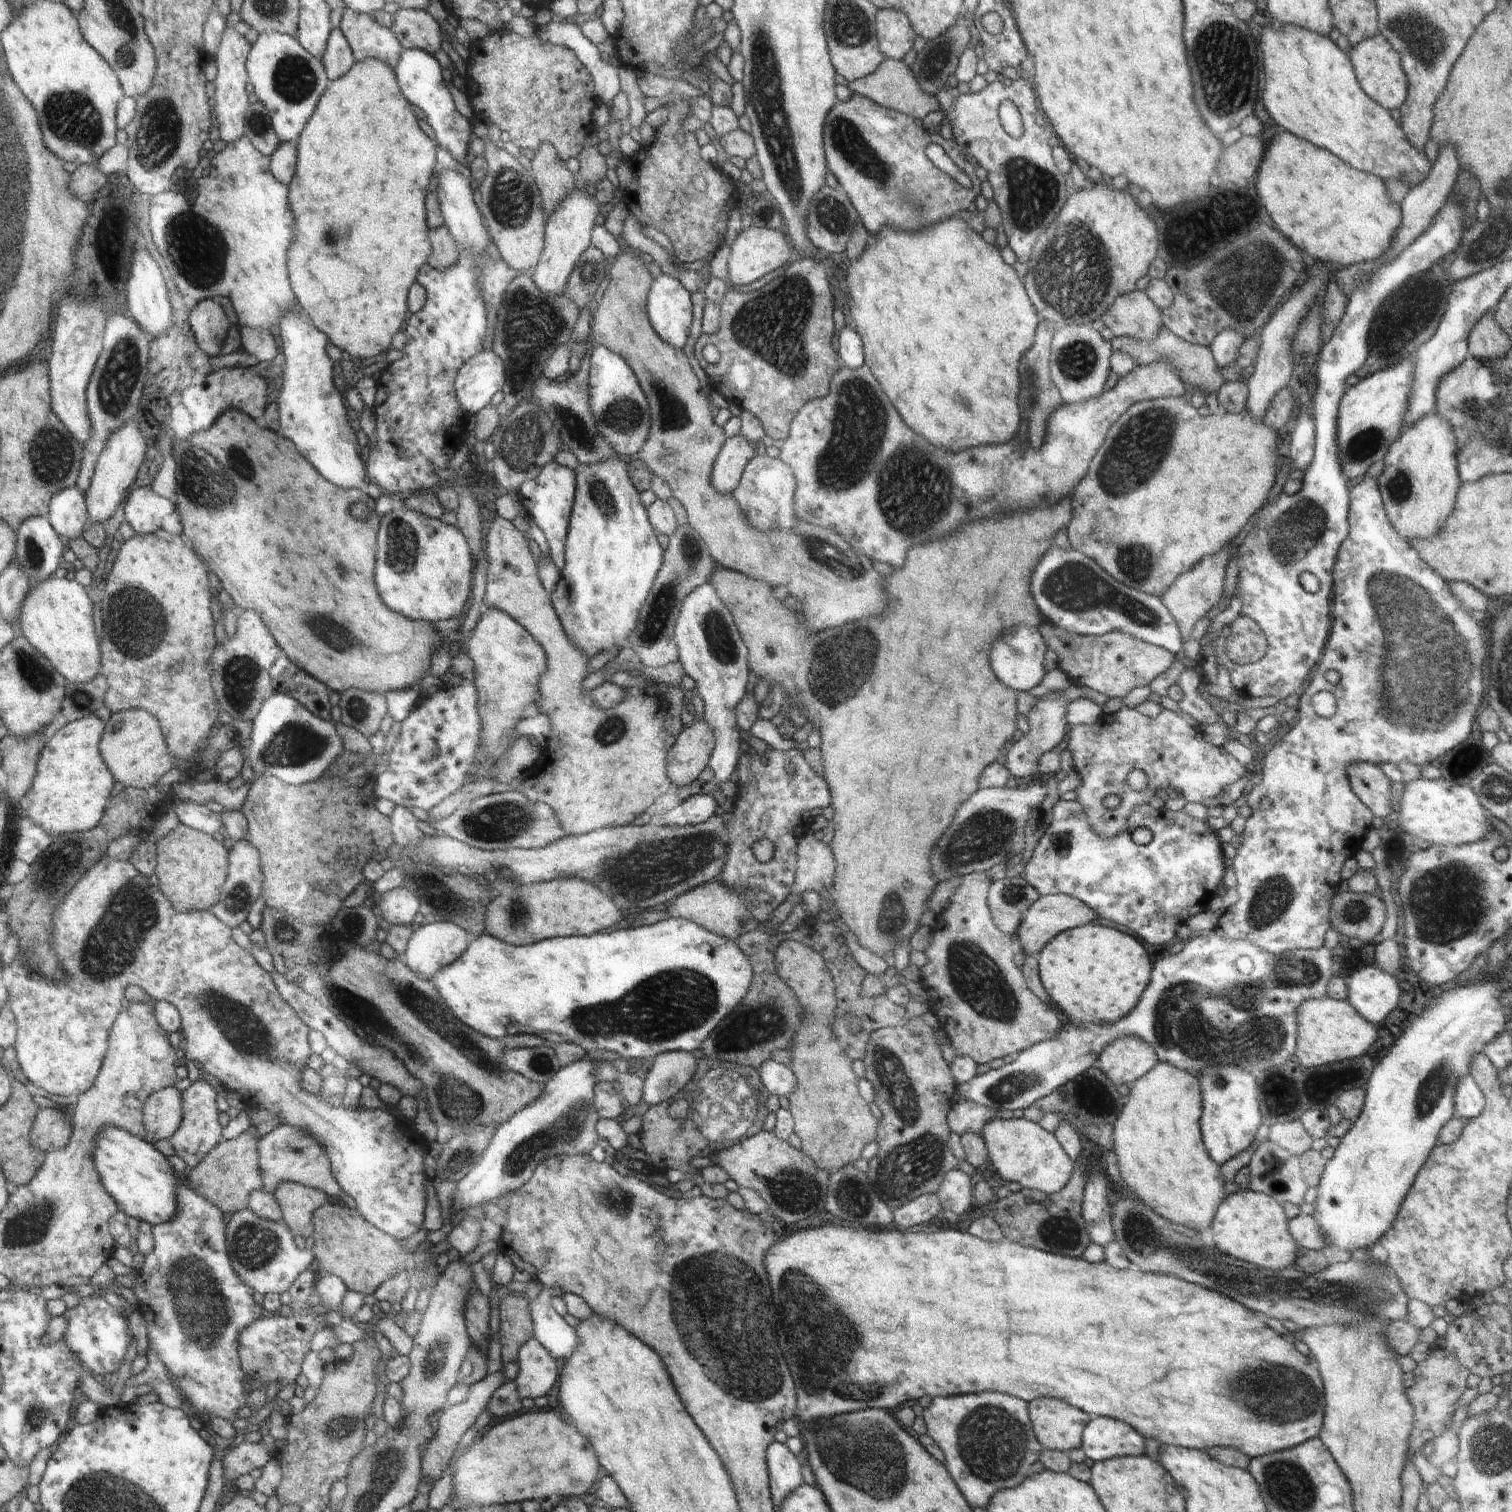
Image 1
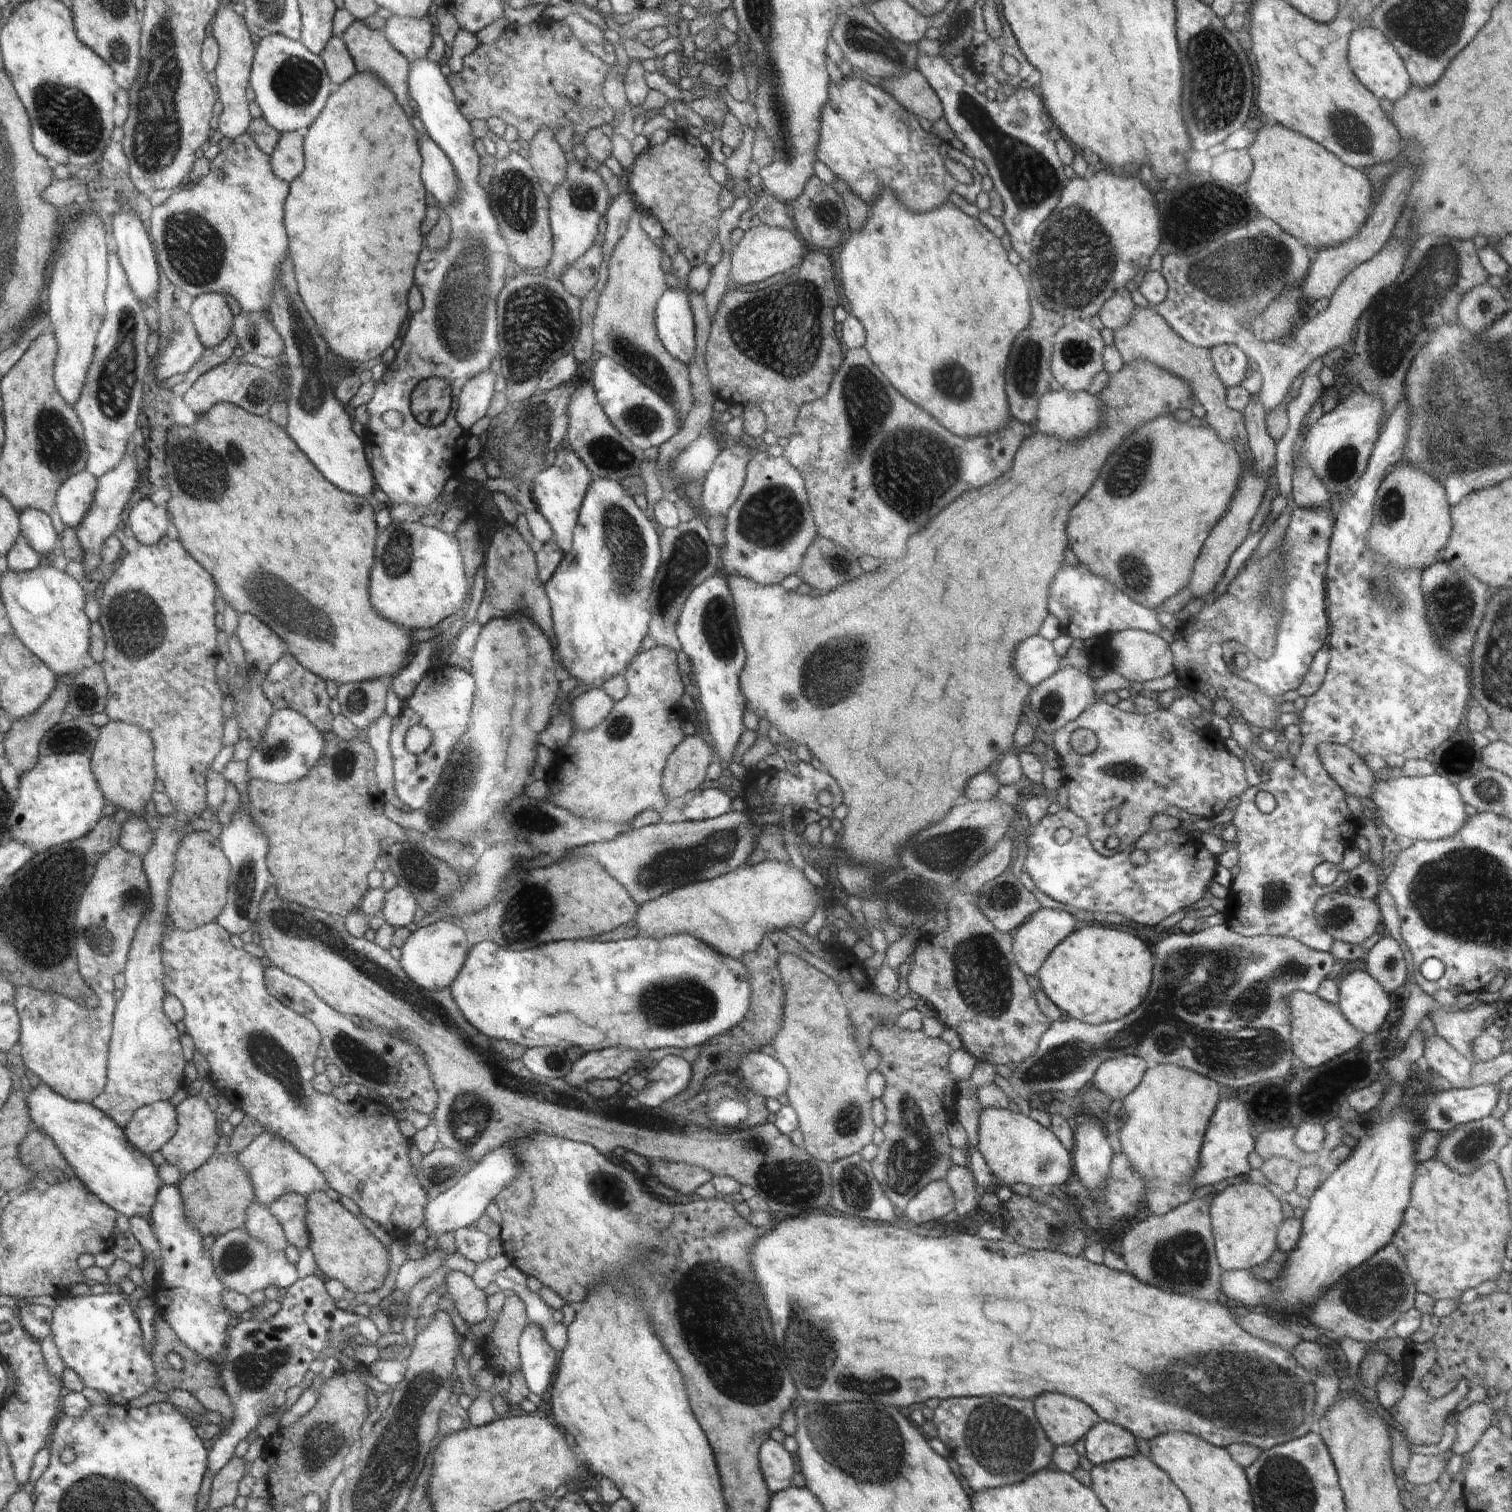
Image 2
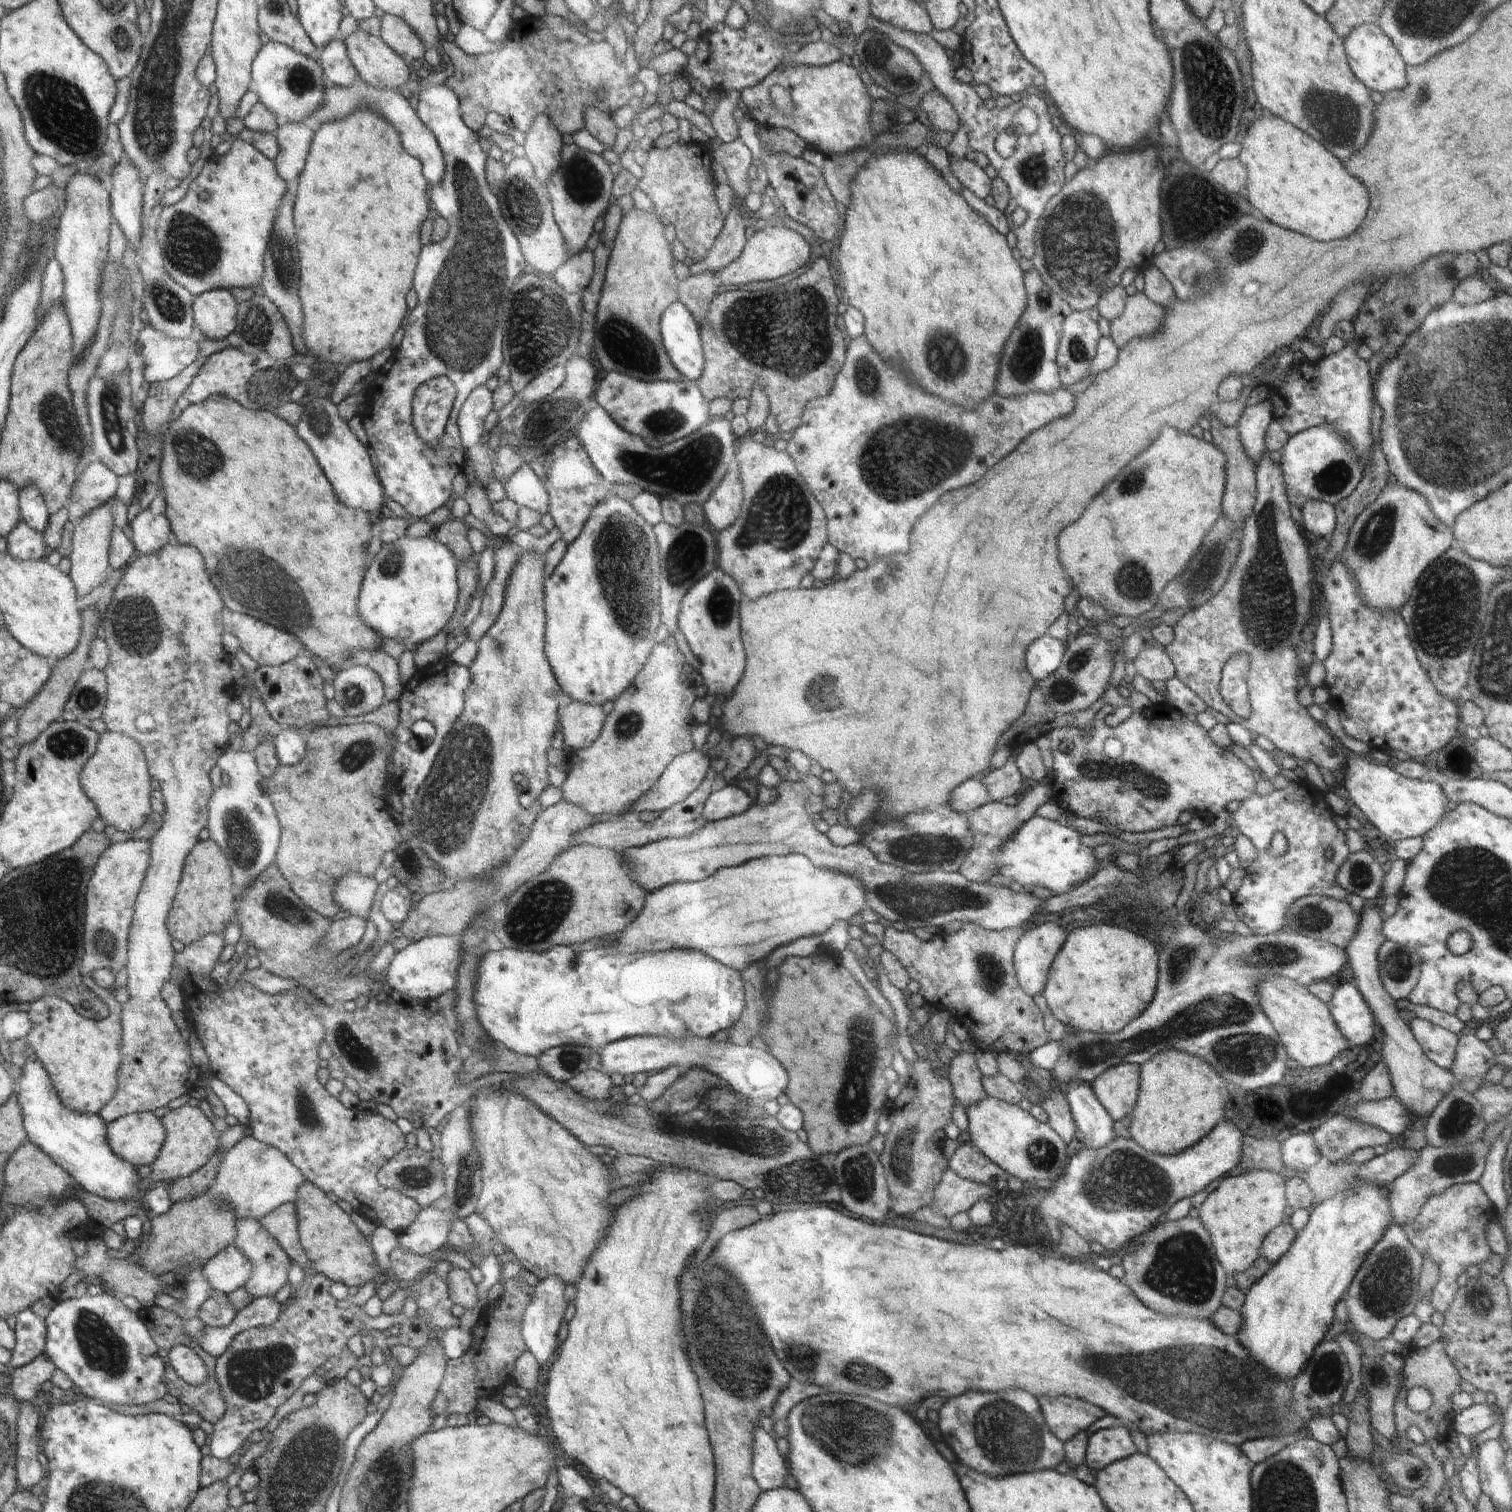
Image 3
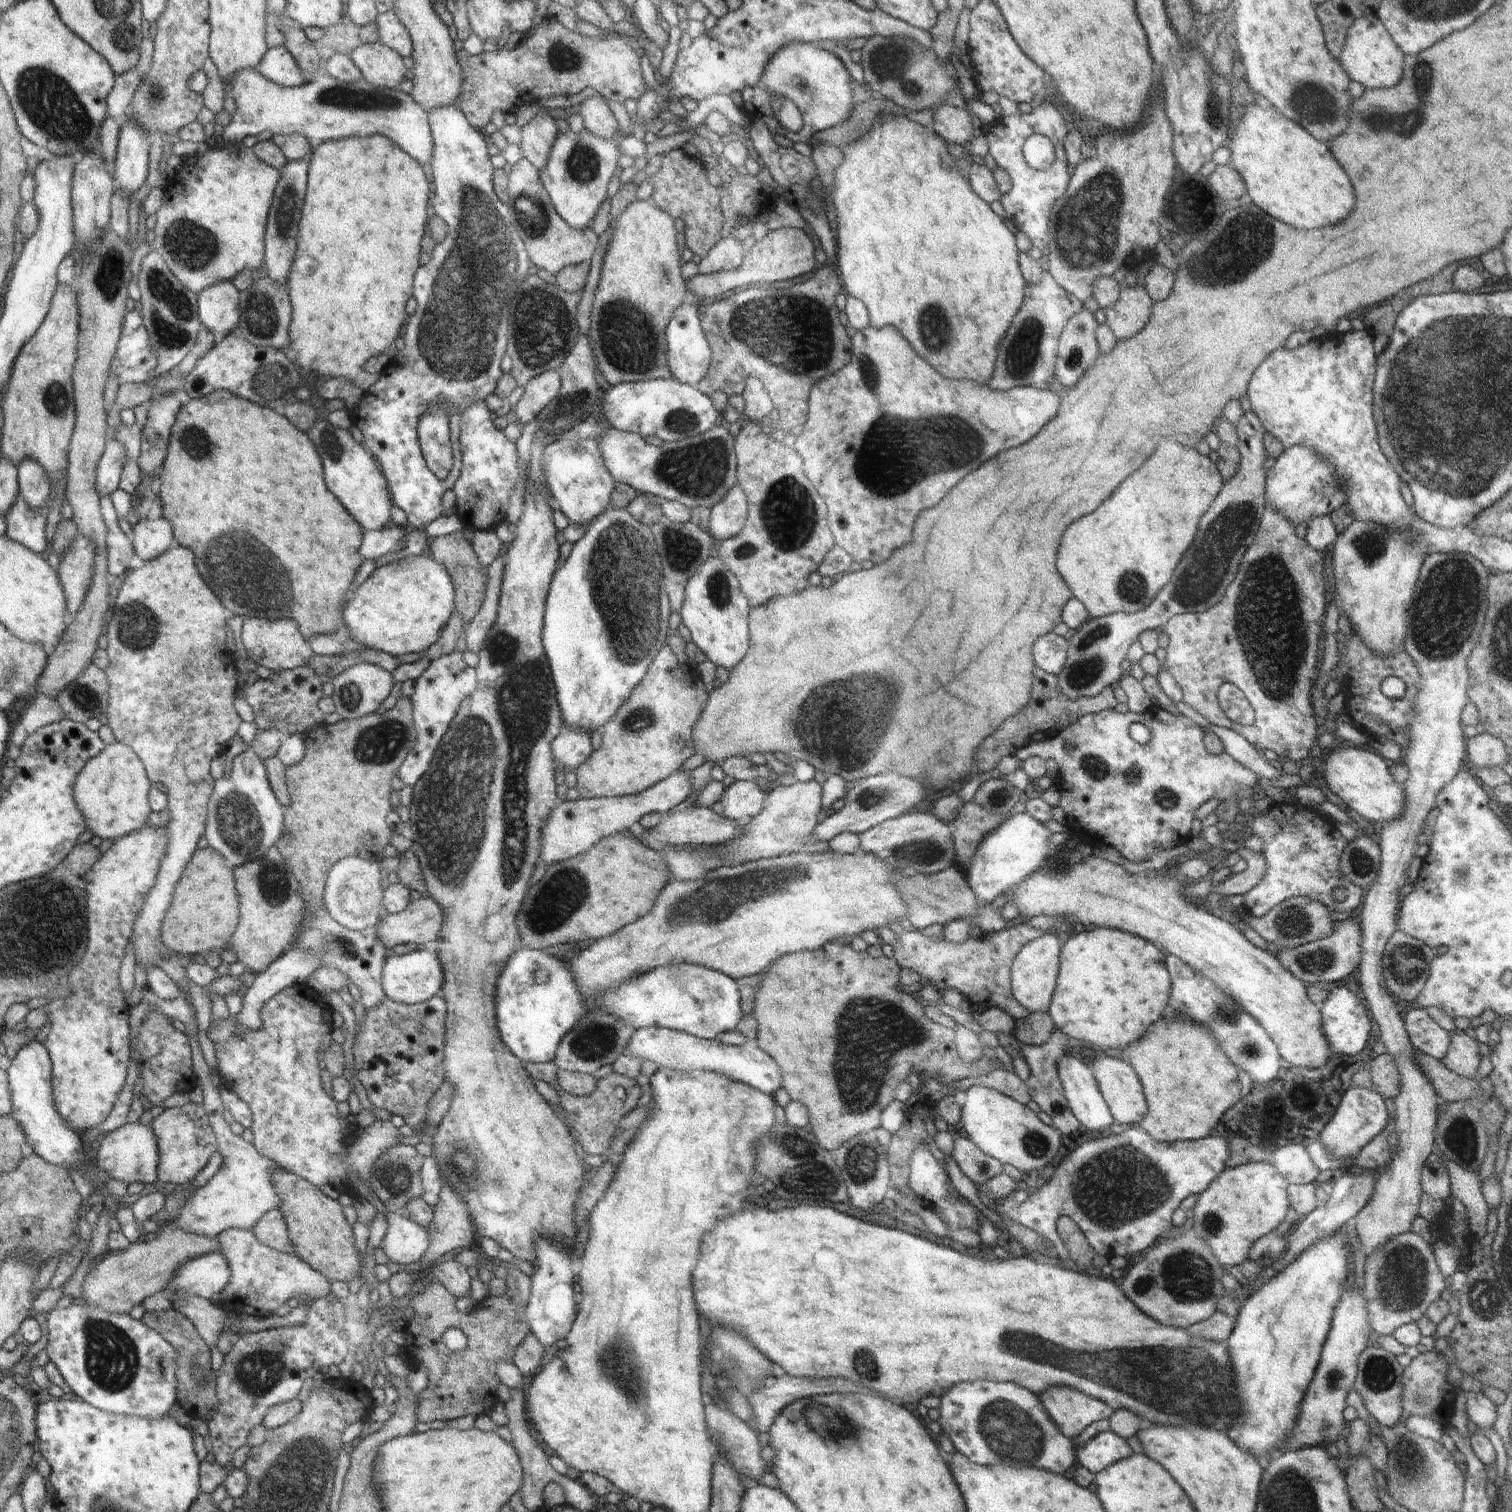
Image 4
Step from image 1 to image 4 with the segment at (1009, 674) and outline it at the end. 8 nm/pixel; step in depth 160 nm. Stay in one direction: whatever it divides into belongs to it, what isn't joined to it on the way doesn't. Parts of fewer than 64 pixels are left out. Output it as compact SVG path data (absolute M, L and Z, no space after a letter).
M1060 635L1042 636L1042 640L1038 640L1038 648L1034 648L1034 660L1038 660L1036 668L1057 675L1064 670L1068 647L1069 641L1060 638Z

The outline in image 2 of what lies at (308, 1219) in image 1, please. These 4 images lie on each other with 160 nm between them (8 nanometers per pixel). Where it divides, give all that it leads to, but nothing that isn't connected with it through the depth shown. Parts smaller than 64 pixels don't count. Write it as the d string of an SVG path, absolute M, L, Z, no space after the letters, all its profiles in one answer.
M286 1193L267 1206L285 1231L290 1244L300 1252L310 1244L310 1232L306 1222L308 1197L298 1193Z

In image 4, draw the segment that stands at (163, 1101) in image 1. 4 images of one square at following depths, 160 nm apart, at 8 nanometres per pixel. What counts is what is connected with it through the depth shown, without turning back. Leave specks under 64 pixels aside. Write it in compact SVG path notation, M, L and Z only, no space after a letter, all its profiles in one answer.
M125 1124L122 1128L111 1132L103 1139L99 1149L93 1154L99 1172L106 1172L113 1180L122 1180L127 1184L142 1182L153 1187L157 1180L157 1167L160 1164L159 1146L156 1134L149 1124Z

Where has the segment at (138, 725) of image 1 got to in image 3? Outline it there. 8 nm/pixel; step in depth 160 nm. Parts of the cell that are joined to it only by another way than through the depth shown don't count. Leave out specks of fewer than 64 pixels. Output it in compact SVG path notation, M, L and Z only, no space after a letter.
M106 730L101 734L97 754L86 765L83 775L85 789L97 804L102 819L117 830L133 832L146 822L148 814L152 814L152 782L146 759L142 744L134 737Z

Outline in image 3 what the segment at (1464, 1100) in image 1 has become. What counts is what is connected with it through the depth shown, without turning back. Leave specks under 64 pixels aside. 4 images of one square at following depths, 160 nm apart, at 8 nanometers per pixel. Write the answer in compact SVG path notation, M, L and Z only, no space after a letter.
M1418 1017L1411 1020L1408 1025L1421 1046L1422 1052L1434 1064L1450 1071L1456 1058L1459 1037L1441 1026Z

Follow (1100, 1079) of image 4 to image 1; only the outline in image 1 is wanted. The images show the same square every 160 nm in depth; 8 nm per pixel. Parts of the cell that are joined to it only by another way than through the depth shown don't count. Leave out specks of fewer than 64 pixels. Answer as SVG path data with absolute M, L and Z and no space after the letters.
M1124 1037L1110 1043L1100 1054L1095 1066L1112 1083L1130 1086L1158 1064L1154 1049L1136 1037Z

